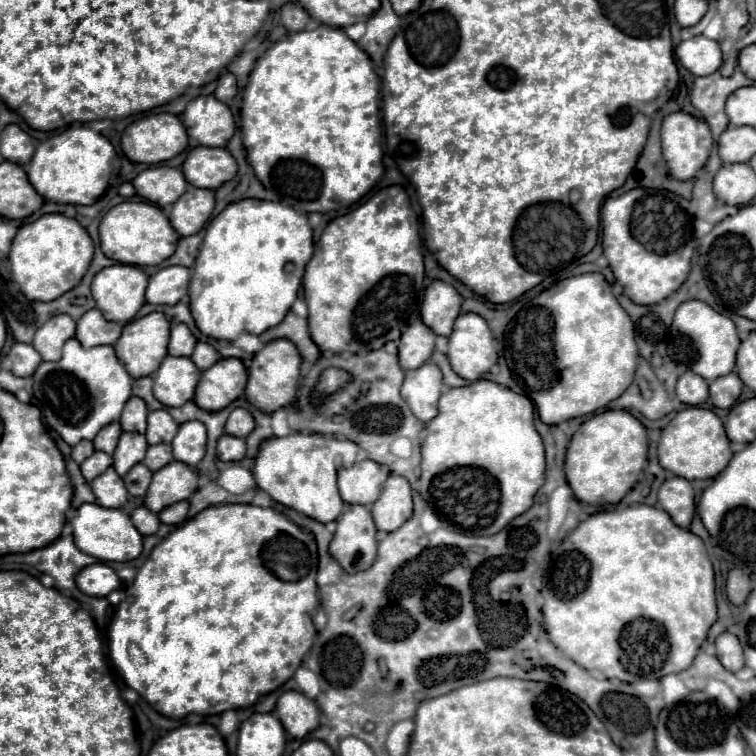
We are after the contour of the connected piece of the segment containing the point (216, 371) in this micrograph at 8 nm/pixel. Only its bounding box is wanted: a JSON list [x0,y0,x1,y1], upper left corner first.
[194,358,248,412]

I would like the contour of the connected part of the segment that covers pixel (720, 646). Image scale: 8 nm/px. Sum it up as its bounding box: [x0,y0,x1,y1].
[716,632,744,672]

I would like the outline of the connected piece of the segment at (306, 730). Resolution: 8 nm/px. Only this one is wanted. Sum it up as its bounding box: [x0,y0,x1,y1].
[274,690,320,740]

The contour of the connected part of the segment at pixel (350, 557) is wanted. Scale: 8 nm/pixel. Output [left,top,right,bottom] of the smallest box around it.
[330,504,376,574]

